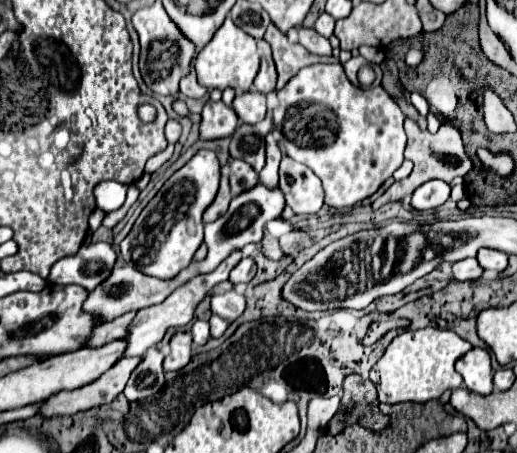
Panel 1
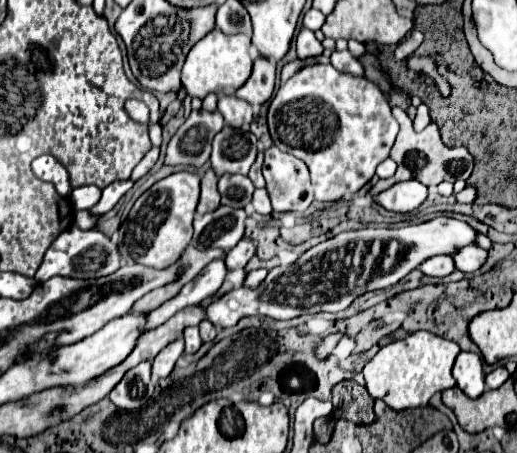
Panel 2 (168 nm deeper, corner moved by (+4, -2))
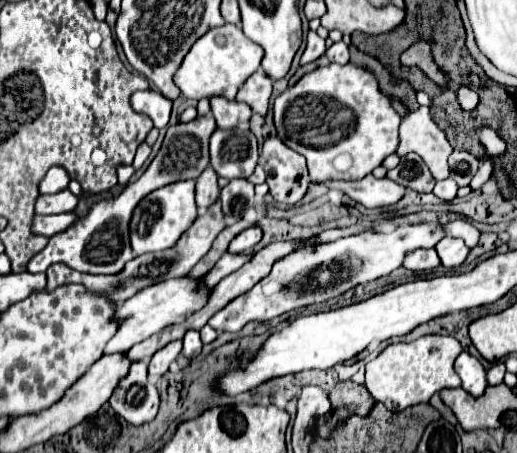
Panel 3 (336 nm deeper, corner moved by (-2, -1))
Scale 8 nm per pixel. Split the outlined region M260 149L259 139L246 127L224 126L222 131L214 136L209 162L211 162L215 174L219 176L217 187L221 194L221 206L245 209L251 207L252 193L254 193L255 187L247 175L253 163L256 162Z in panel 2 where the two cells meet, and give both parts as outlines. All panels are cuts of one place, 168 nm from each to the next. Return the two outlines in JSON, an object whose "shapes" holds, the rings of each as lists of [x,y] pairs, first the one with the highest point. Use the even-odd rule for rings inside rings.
{"shapes":[[[[224,126],[214,136],[209,162],[217,176],[248,175],[260,149],[259,139],[248,128]]],[[[222,174],[217,187],[221,194],[221,206],[245,209],[251,207],[255,187],[247,175]]]]}

